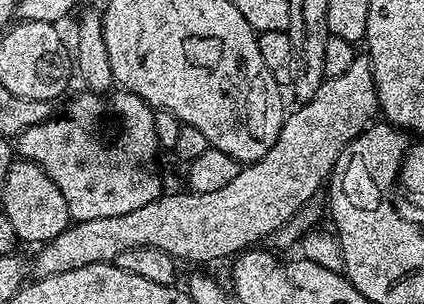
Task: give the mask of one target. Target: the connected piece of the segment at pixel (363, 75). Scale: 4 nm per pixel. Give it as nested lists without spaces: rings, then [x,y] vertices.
[[[355,56],[352,67],[348,67],[344,75],[327,77],[320,91],[316,91],[316,95],[312,95],[310,101],[297,107],[299,109],[291,117],[289,114],[283,120],[282,130],[272,151],[268,151],[268,155],[264,155],[260,160],[239,168],[236,179],[232,179],[228,187],[220,187],[220,191],[203,193],[167,192],[152,203],[148,203],[148,207],[136,207],[136,211],[128,211],[128,215],[75,221],[60,235],[56,235],[56,239],[45,242],[37,250],[39,253],[34,261],[33,276],[41,279],[89,265],[114,263],[121,253],[132,251],[136,247],[156,247],[172,258],[183,257],[186,261],[218,261],[221,257],[230,257],[233,253],[238,255],[257,246],[254,244],[261,237],[269,238],[282,226],[291,224],[296,215],[301,214],[303,208],[311,204],[314,192],[321,185],[323,188],[324,182],[334,171],[334,164],[345,154],[347,145],[351,145],[375,120],[379,112],[378,96],[369,57]]]

